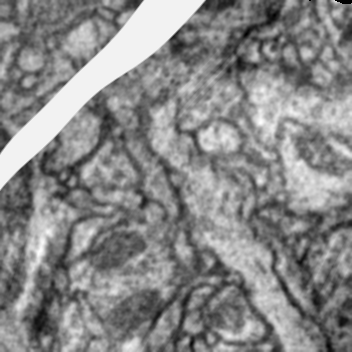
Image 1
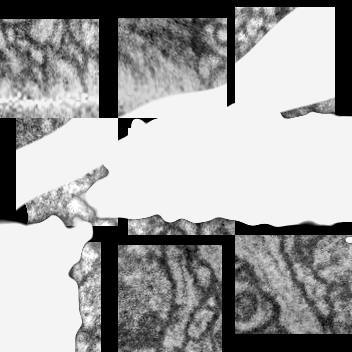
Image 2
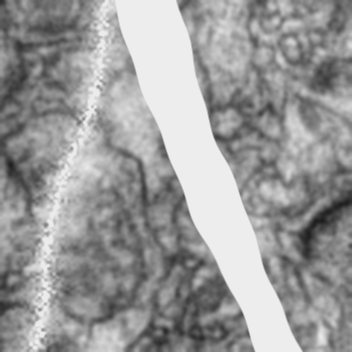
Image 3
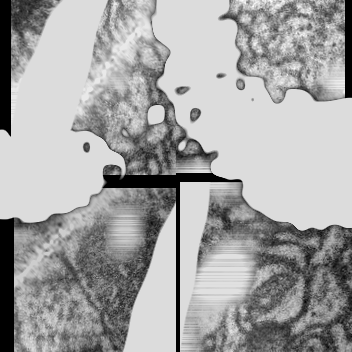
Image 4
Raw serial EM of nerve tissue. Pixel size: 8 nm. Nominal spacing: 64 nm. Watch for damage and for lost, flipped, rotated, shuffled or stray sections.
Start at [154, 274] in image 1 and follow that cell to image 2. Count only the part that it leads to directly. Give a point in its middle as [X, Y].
[129, 298]

